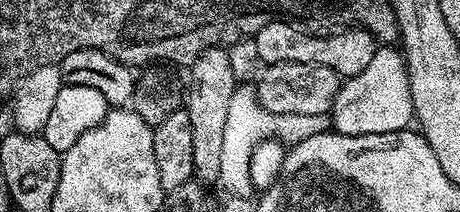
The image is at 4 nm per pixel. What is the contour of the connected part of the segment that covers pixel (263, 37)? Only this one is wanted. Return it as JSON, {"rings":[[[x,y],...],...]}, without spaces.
{"rings":[[[273,19],[264,29],[260,29],[252,37],[254,51],[263,60],[263,64],[272,63],[303,63],[304,65],[326,65],[336,74],[349,77],[360,73],[372,61],[378,52],[379,44],[369,31],[361,27],[338,29],[324,35],[306,35],[292,25]]]}

